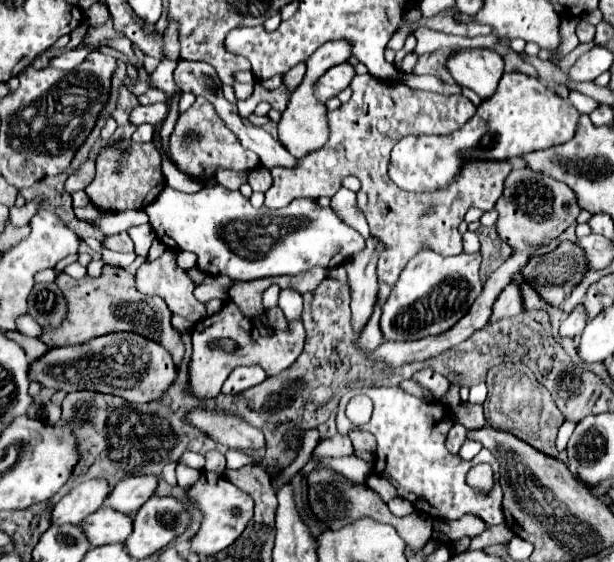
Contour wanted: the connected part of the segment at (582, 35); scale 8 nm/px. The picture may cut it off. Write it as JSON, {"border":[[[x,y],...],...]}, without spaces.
{"border":[[[579,20],[579,24],[577,24],[579,42],[589,42],[589,40],[593,40],[593,36],[595,36],[595,26],[585,20]]]}

